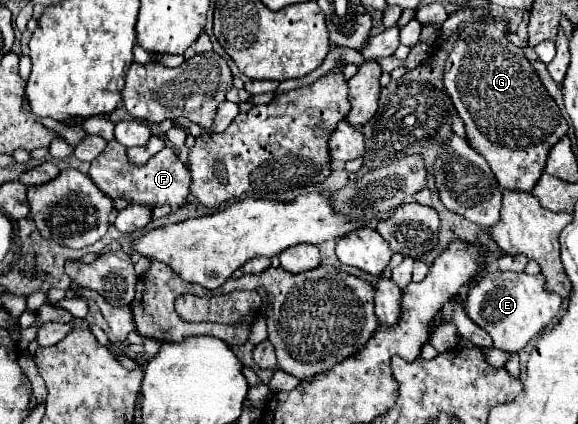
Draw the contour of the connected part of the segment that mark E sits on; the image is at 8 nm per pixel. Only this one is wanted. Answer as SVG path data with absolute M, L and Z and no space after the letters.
M488 273L468 293L464 309L468 317L486 329L494 345L502 351L520 351L534 339L560 311L562 297L546 289L544 275L526 273Z

